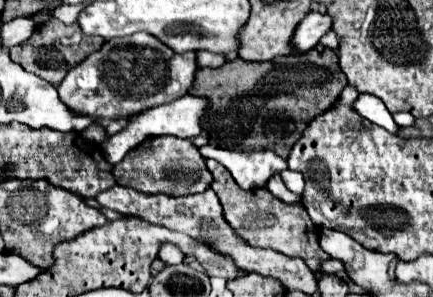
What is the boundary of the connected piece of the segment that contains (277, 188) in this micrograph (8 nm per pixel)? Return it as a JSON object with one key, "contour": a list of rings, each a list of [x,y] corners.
{"contour":[[[273,175],[273,177],[269,179],[267,189],[269,189],[275,197],[279,197],[281,201],[285,201],[285,203],[293,203],[293,201],[299,201],[299,199],[301,199],[299,195],[291,193],[291,191],[285,187],[285,183],[281,181],[281,177],[279,177],[279,175]]]}

